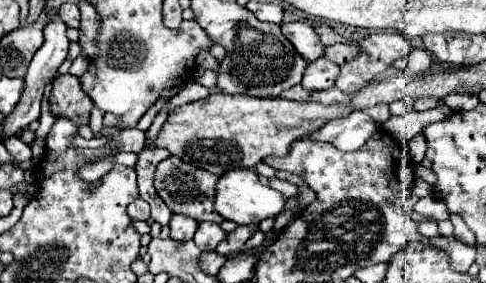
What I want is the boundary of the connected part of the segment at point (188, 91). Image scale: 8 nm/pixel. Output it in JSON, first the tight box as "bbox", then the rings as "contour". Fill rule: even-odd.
{"bbox":[170,82,210,108],"contour":[[[186,82],[186,84],[180,88],[180,92],[178,92],[174,98],[170,98],[170,106],[176,108],[176,106],[188,104],[188,102],[196,102],[196,100],[206,98],[208,94],[210,94],[208,88],[196,84],[196,82]]]}

